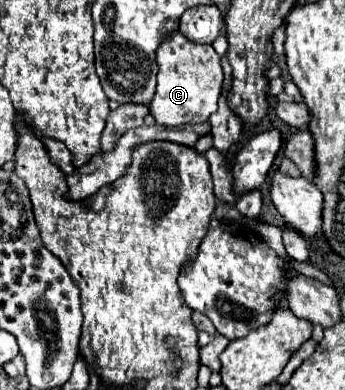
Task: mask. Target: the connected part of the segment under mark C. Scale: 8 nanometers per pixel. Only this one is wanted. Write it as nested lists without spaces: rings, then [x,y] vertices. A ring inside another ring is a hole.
[[[175,32],[157,50],[157,92],[149,106],[151,116],[159,126],[183,126],[207,122],[213,112],[217,112],[217,100],[221,96],[223,70],[219,64],[219,54],[209,44],[189,42],[181,32]]]

